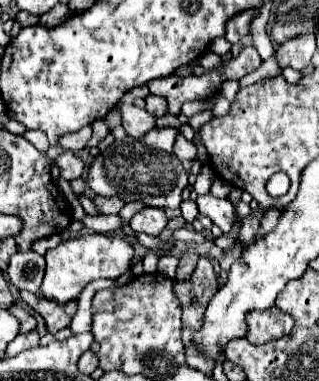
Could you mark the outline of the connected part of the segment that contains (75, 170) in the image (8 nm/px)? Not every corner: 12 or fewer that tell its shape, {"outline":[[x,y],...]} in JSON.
{"outline":[[71,151],[57,155],[61,177],[81,177],[83,163]]}

